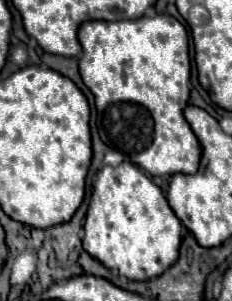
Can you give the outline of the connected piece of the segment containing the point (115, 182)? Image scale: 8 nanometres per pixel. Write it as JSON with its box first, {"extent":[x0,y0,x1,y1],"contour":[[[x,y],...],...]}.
{"extent":[83,162,181,280],"contour":[[[123,162],[119,166],[103,166],[97,174],[91,202],[87,208],[87,220],[85,220],[85,236],[83,236],[83,248],[99,260],[107,268],[115,268],[119,276],[125,276],[129,280],[149,280],[159,274],[163,274],[179,256],[179,244],[181,244],[181,222],[175,216],[175,212],[169,208],[163,192],[159,186],[155,186],[135,164]]]}

